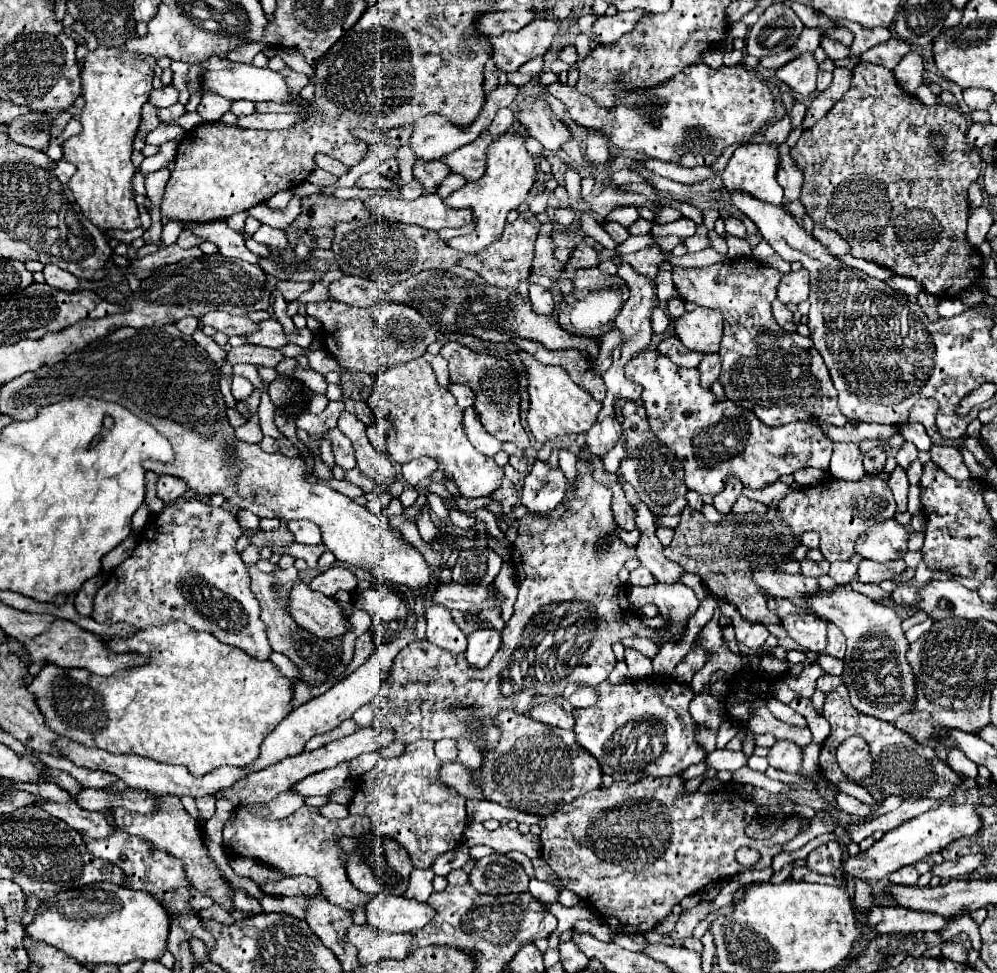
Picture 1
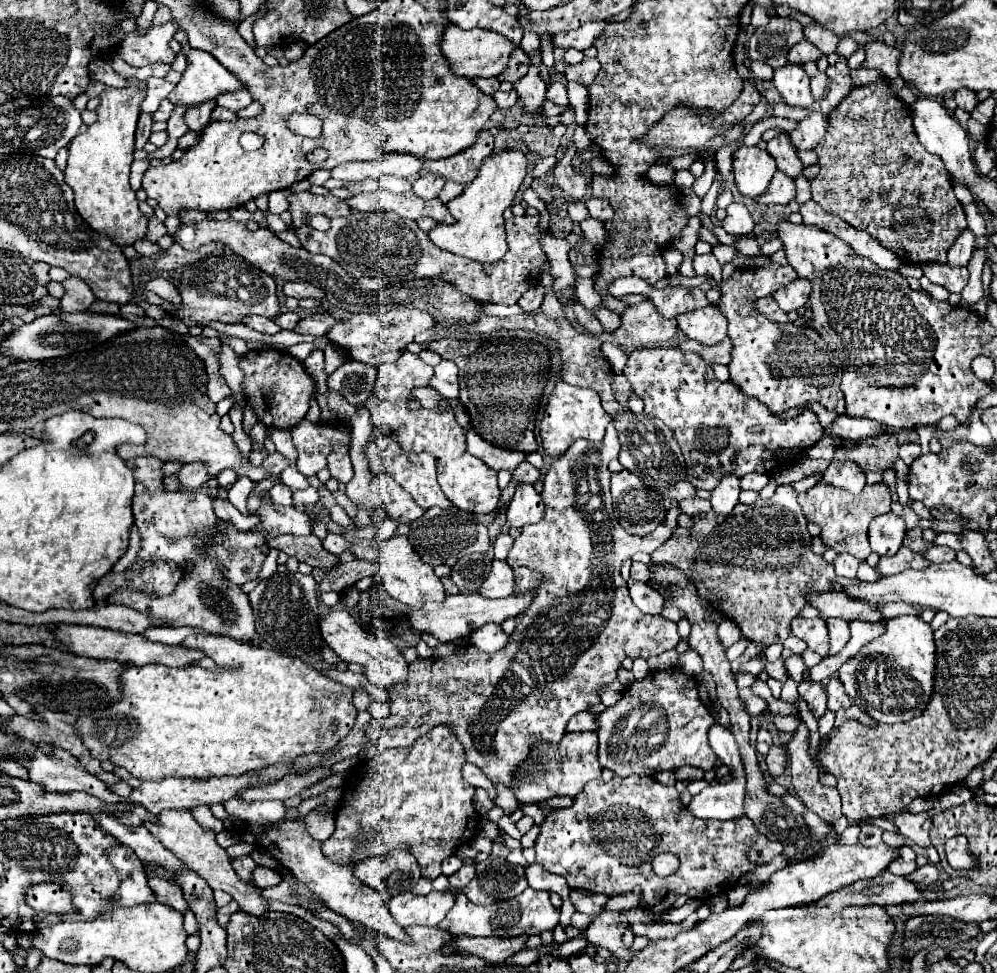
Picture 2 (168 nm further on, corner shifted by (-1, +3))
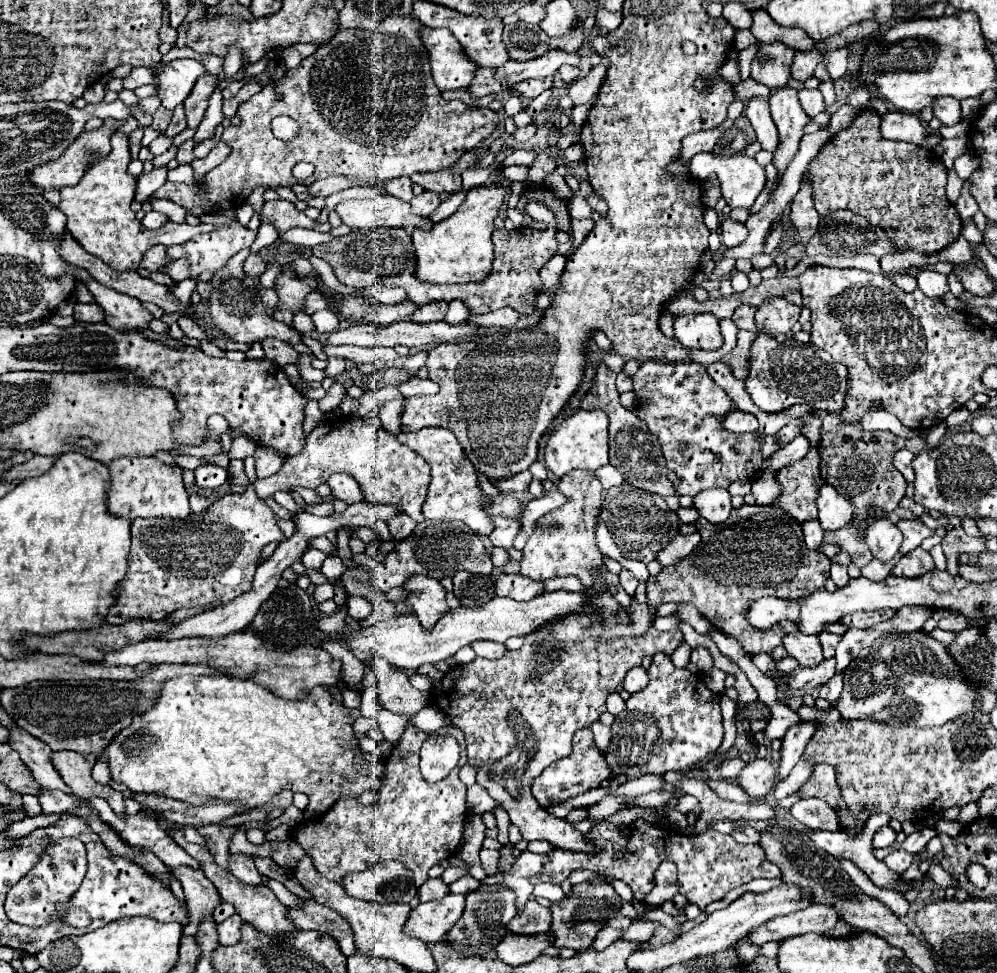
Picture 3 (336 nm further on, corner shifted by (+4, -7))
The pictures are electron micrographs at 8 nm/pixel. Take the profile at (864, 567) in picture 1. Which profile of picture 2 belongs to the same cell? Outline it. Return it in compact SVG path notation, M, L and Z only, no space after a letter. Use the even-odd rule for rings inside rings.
M903 546L895 556L891 558L881 558L879 560L879 572L883 576L891 576L891 574L897 574L897 572L903 572L907 568L915 568L915 570L921 570L925 566L929 566L931 562L925 560L919 552L913 552L909 550L907 546Z

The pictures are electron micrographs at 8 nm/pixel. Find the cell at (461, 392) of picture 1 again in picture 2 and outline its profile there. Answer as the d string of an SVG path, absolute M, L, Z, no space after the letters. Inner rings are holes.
M441 360L435 368L435 376L433 382L429 382L429 386L433 386L437 392L441 392L447 398L457 398L459 396L459 384L457 384L457 366L453 366L453 362Z

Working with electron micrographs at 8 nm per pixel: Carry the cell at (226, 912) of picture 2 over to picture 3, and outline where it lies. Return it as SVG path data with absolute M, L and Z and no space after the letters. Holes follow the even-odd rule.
M238 914L226 918L224 922L218 924L218 936L220 936L220 944L222 946L232 946L238 942L240 938L240 924L242 924L242 918Z

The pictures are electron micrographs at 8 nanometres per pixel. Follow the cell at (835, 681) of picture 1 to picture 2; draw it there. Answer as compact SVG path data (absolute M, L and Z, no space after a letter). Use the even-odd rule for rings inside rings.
M801 682L799 684L799 694L807 702L811 714L815 720L819 720L827 708L827 696L825 696L825 686L821 682Z

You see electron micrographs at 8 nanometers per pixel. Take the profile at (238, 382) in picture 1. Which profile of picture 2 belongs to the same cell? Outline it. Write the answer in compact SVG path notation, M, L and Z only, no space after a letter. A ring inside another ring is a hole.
M221 344L221 352L219 352L219 372L225 378L227 386L233 392L233 398L243 404L245 402L245 394L241 390L241 382L243 382L243 372L237 364L237 354L233 352L233 348L229 344Z

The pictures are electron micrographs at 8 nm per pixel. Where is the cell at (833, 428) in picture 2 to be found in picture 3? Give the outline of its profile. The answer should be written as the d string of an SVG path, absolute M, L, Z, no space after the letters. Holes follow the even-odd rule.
M798 436L788 446L784 446L782 452L776 452L776 456L772 456L772 460L768 464L764 464L764 466L766 466L766 470L776 472L782 466L794 464L796 460L800 460L808 450L810 450L810 440L806 440L804 436Z

